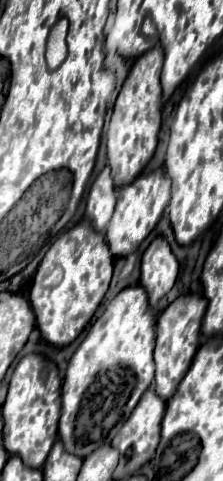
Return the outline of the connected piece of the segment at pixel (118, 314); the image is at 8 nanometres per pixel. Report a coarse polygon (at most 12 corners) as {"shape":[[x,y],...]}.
{"shape":[[124,287],[74,351],[58,435],[86,457],[154,379],[156,321]]}

